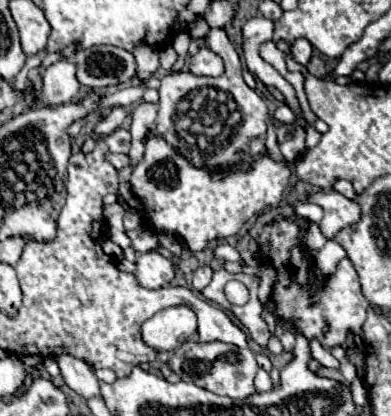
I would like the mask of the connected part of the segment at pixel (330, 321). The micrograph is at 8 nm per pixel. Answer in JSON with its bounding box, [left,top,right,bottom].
[202,219,368,349]

